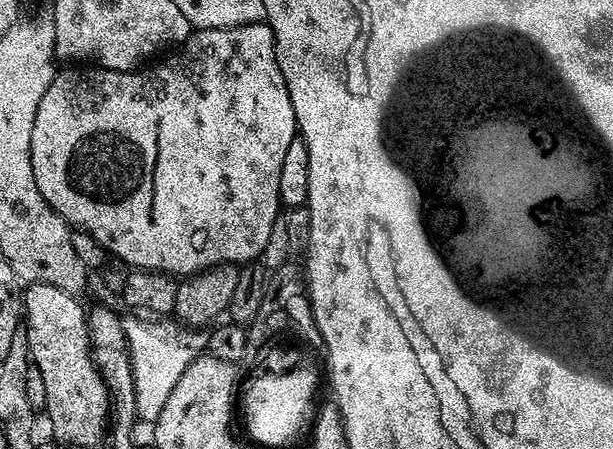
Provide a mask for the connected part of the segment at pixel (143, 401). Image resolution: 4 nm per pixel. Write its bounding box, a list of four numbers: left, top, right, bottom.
[122,316,208,423]

